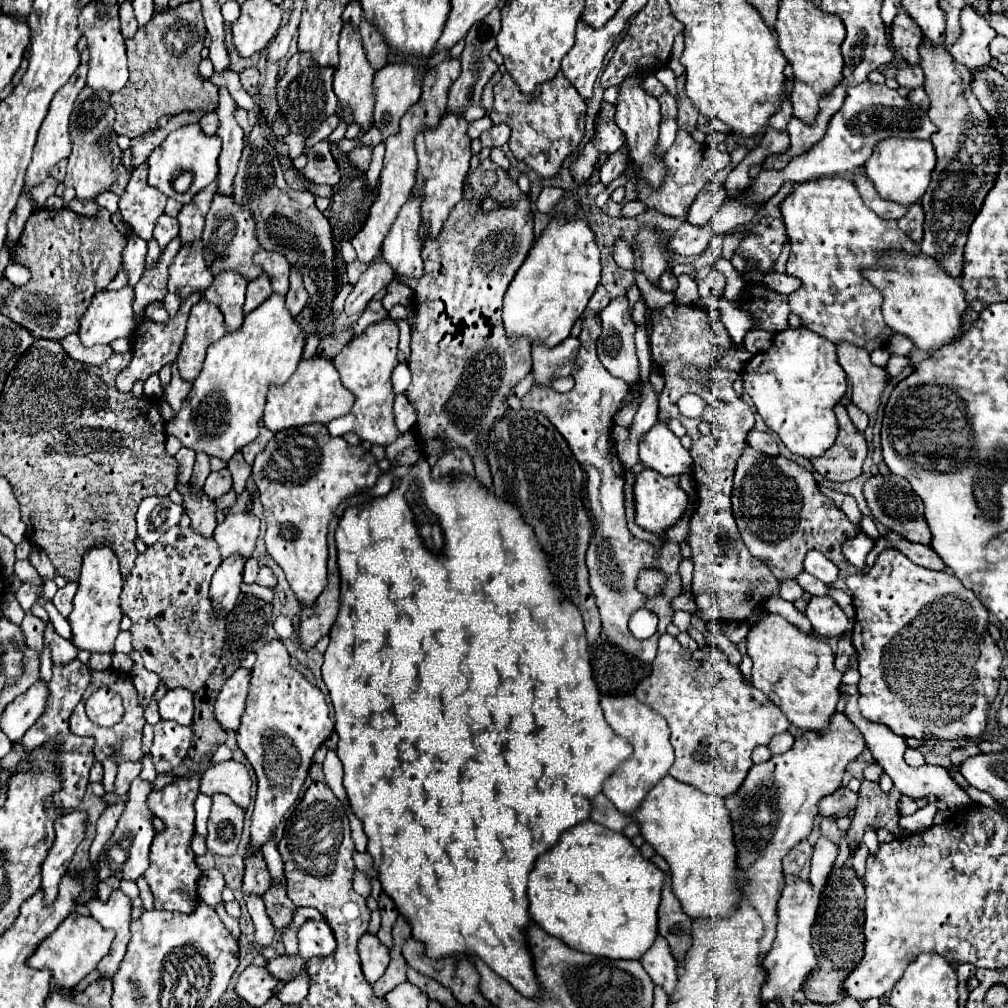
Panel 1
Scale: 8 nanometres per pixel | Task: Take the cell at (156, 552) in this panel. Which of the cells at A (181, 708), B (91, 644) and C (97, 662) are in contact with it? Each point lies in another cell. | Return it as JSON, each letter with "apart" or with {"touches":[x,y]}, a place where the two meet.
{"A":{"touches":[181,687]},"B":{"touches":[119,597]},"C":"apart"}

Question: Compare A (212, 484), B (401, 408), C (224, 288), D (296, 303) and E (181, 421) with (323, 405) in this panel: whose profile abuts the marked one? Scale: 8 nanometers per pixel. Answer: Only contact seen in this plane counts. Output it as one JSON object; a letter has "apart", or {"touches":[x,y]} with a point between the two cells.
{"A":"apart","B":"apart","C":"apart","D":"apart","E":{"touches":[276,385]}}

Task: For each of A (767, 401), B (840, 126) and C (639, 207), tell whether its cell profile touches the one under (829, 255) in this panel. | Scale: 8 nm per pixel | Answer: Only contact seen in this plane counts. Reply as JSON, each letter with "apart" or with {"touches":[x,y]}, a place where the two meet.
{"A":{"touches":[818,334]},"B":{"touches":[817,178]},"C":"apart"}

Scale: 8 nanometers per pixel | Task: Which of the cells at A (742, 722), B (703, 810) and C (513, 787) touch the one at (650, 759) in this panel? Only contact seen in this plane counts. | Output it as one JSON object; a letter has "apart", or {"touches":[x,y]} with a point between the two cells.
{"A":{"touches":[667,727]},"B":{"touches":[647,793]},"C":{"touches":[616,734]}}

